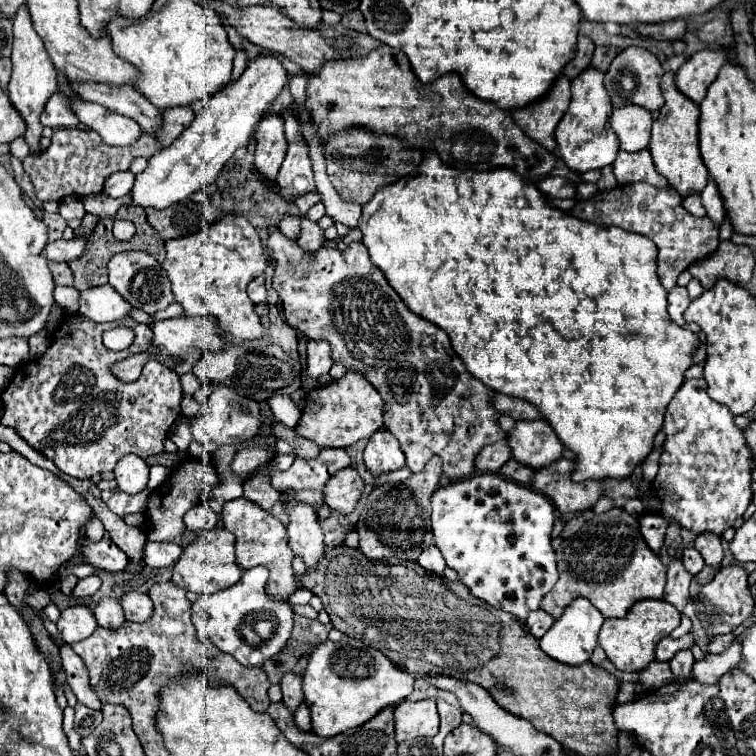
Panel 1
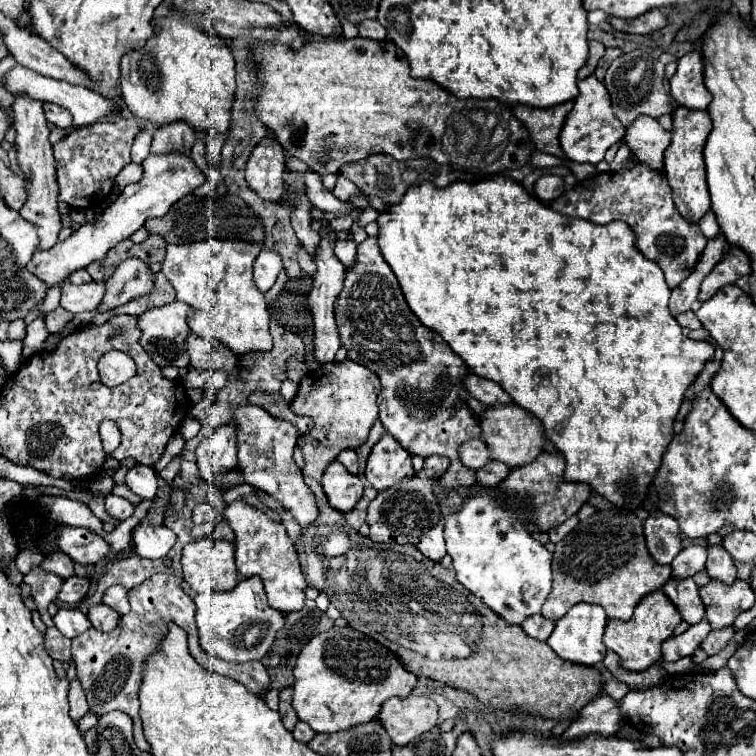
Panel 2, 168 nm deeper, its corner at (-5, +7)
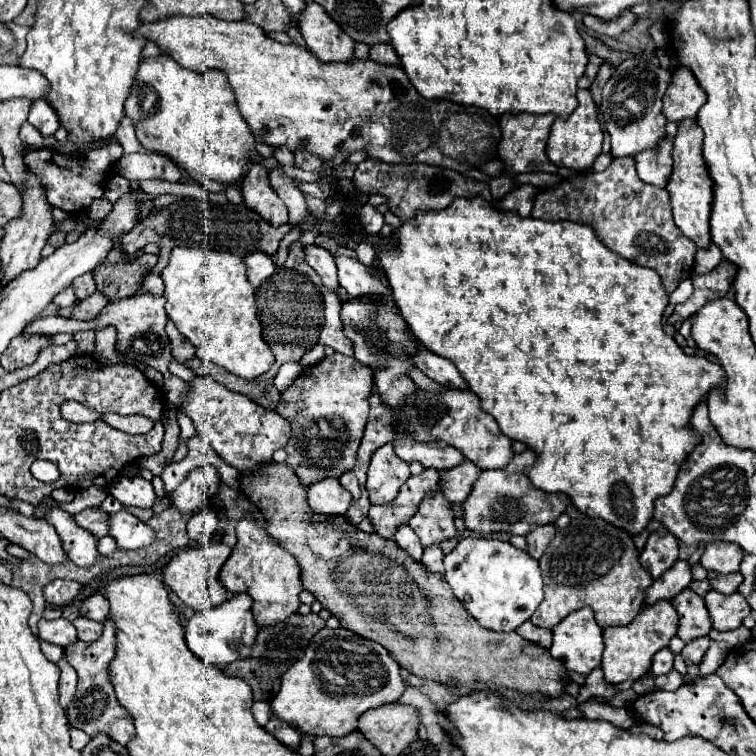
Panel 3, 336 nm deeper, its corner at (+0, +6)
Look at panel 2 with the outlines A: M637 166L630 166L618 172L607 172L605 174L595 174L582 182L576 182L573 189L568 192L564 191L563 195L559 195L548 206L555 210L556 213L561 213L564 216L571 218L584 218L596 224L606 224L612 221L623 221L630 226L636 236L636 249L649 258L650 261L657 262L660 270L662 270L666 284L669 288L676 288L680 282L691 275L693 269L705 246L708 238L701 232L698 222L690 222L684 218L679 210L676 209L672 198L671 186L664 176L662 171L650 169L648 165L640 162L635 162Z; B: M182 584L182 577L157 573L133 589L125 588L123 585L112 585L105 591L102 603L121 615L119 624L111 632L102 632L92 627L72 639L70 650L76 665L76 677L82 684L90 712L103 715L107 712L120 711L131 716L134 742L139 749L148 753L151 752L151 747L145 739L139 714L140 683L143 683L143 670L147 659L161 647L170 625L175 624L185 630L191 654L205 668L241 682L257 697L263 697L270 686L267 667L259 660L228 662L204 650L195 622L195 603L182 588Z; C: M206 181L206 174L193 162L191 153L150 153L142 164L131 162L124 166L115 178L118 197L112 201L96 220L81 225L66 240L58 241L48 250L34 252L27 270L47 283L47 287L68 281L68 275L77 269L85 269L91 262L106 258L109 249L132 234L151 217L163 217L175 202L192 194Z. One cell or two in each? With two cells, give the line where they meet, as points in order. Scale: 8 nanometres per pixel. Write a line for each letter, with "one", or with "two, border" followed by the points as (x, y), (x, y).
A: one
B: two, border (130, 589), (127, 592), (130, 610), (121, 616)
C: two, border (142, 164), (141, 176), (135, 182), (117, 192)

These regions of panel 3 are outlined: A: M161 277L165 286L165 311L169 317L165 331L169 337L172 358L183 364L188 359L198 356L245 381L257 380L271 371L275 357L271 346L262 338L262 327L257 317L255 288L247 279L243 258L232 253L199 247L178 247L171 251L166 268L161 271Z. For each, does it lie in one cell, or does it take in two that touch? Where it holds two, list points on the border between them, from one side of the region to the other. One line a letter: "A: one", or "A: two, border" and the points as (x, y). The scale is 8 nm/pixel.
A: two, border (169, 319), (194, 348), (197, 355)

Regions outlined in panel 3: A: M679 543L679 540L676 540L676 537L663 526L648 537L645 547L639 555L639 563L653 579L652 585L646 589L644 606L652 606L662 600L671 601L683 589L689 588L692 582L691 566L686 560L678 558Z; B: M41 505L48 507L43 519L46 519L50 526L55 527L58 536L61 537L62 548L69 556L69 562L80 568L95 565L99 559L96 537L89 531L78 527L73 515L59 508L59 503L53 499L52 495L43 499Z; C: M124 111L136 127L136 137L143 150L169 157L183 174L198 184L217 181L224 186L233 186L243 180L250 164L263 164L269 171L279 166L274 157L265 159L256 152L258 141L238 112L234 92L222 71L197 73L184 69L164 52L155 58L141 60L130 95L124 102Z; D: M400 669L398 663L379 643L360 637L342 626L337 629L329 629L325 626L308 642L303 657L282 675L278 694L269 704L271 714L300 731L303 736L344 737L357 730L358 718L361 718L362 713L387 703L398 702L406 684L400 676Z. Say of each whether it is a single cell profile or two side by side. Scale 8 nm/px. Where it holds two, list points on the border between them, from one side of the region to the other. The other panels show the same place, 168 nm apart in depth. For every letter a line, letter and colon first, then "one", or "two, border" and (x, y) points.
A: two, border (679, 560), (666, 570), (653, 580)
B: one
C: one
D: one

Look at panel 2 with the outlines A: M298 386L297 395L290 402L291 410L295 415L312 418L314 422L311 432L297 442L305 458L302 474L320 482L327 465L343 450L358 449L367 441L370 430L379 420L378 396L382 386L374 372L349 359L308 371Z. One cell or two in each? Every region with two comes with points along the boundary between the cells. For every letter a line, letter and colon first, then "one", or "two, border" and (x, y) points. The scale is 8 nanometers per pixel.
A: one

